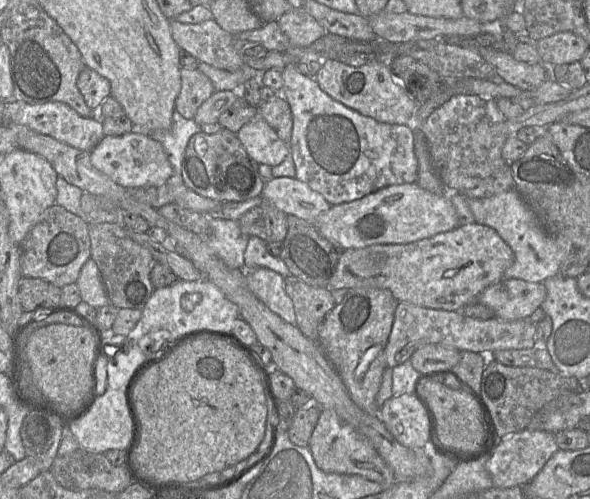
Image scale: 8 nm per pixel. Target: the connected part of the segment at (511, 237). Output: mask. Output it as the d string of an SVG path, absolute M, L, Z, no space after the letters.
M514 189L489 198L468 198L468 204L475 218L475 223L494 229L514 253L514 261L504 271L502 280L515 278L542 283L547 278L559 273L561 263L570 254L571 242L567 238L556 238L550 234L533 210Z

